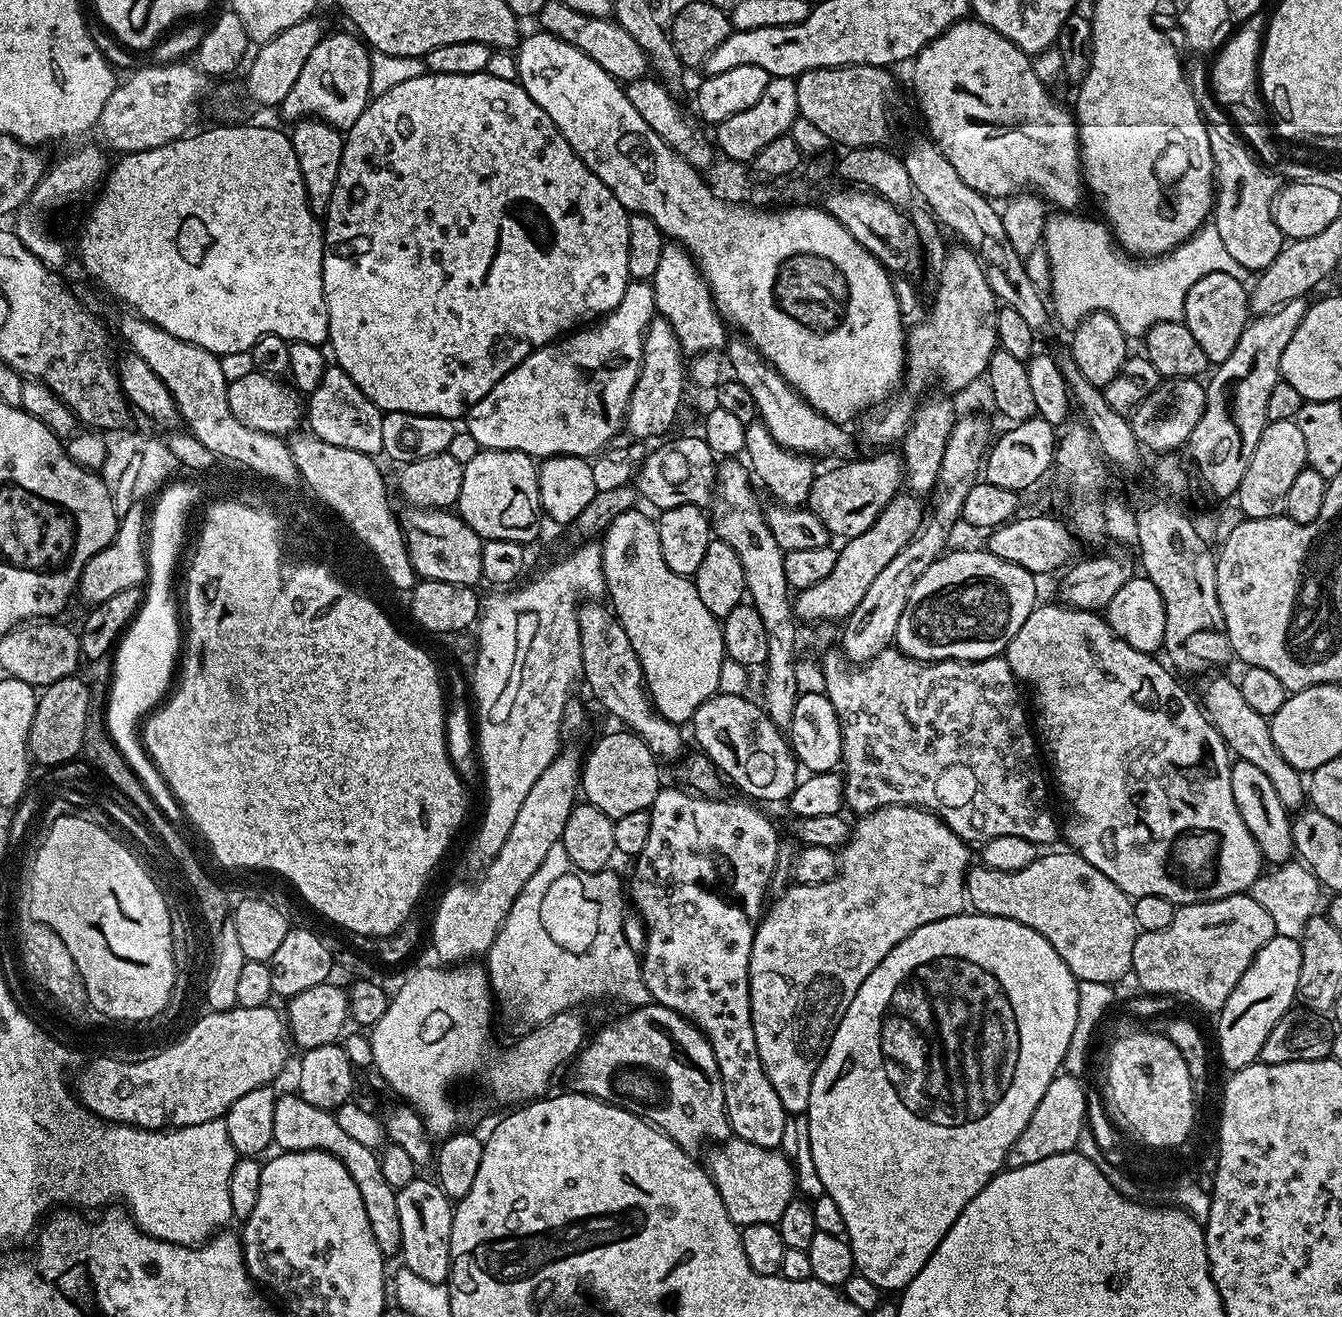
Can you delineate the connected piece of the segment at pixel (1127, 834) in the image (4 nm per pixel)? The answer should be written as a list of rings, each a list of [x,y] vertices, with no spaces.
[[[1055,602],[1055,603],[1056,603],[1056,604],[1044,604],[1044,603],[1041,603],[1041,604],[1040,604],[1040,605],[1039,605],[1039,606],[1037,606],[1037,607],[1035,607],[1035,608],[1033,608],[1033,610],[1032,610],[1032,613],[1031,613],[1031,614],[1030,614],[1030,618],[1026,618],[1026,622],[1022,622],[1022,630],[1018,630],[1018,634],[1014,634],[1014,638],[1013,638],[1013,639],[1012,639],[1012,641],[1011,641],[1011,642],[1010,642],[1010,643],[1008,643],[1008,647],[1007,647],[1007,649],[1006,649],[1006,659],[1007,659],[1007,662],[1008,662],[1008,665],[1009,665],[1009,666],[1010,666],[1010,670],[1011,670],[1011,671],[1012,671],[1012,672],[1013,672],[1013,673],[1014,673],[1014,675],[1015,675],[1015,676],[1016,676],[1016,679],[1017,679],[1017,681],[1019,681],[1019,683],[1020,683],[1020,684],[1021,684],[1021,685],[1024,685],[1024,686],[1026,686],[1026,688],[1027,688],[1027,684],[1028,684],[1028,688],[1029,688],[1029,690],[1030,690],[1030,691],[1032,691],[1032,700],[1031,700],[1031,696],[1030,696],[1030,708],[1031,708],[1031,711],[1032,711],[1032,712],[1033,712],[1033,713],[1034,713],[1034,732],[1035,732],[1035,735],[1036,735],[1036,736],[1037,736],[1037,737],[1038,737],[1038,738],[1039,738],[1039,741],[1040,741],[1040,742],[1041,742],[1041,743],[1042,743],[1042,748],[1043,748],[1043,751],[1044,751],[1044,752],[1045,752],[1045,753],[1046,753],[1046,756],[1047,756],[1047,752],[1046,752],[1046,751],[1048,751],[1048,756],[1049,756],[1049,758],[1050,758],[1050,759],[1052,759],[1052,772],[1051,772],[1051,768],[1050,768],[1050,774],[1051,774],[1051,777],[1052,777],[1052,778],[1053,778],[1053,779],[1054,779],[1054,784],[1055,784],[1055,787],[1056,787],[1056,784],[1057,784],[1057,786],[1058,786],[1058,787],[1060,787],[1060,792],[1061,792],[1061,794],[1062,794],[1062,795],[1064,795],[1064,800],[1065,800],[1065,802],[1066,802],[1066,803],[1068,803],[1068,817],[1066,817],[1066,818],[1065,818],[1065,820],[1064,820],[1064,817],[1063,817],[1063,820],[1062,820],[1062,836],[1063,836],[1063,839],[1064,839],[1064,836],[1065,836],[1065,838],[1066,838],[1066,839],[1068,839],[1068,844],[1067,844],[1067,847],[1068,847],[1068,848],[1069,848],[1069,849],[1071,849],[1071,851],[1073,851],[1073,852],[1077,852],[1077,853],[1078,853],[1078,855],[1079,855],[1079,856],[1081,856],[1081,857],[1082,857],[1082,858],[1086,858],[1086,862],[1090,862],[1090,866],[1094,866],[1094,867],[1095,867],[1095,868],[1097,868],[1097,869],[1098,869],[1098,870],[1102,870],[1102,874],[1106,874],[1106,878],[1110,878],[1110,882],[1114,882],[1114,886],[1118,886],[1118,887],[1119,887],[1119,888],[1121,888],[1121,890],[1123,890],[1123,891],[1124,891],[1124,893],[1125,893],[1125,894],[1127,894],[1127,895],[1128,895],[1128,896],[1131,896],[1131,897],[1133,897],[1133,898],[1135,898],[1135,897],[1138,897],[1138,896],[1145,896],[1145,895],[1146,895],[1146,894],[1158,894],[1158,898],[1166,898],[1166,899],[1167,899],[1167,900],[1168,900],[1168,901],[1170,901],[1170,902],[1171,902],[1171,903],[1172,903],[1172,904],[1175,904],[1175,905],[1177,905],[1177,906],[1179,906],[1179,905],[1182,905],[1182,904],[1197,904],[1197,903],[1198,903],[1198,902],[1210,902],[1210,901],[1211,901],[1211,900],[1217,900],[1217,899],[1218,899],[1218,898],[1226,898],[1226,897],[1227,897],[1227,896],[1239,896],[1239,895],[1241,895],[1241,894],[1244,894],[1244,893],[1247,893],[1247,892],[1248,892],[1248,891],[1249,891],[1249,890],[1250,890],[1250,889],[1252,889],[1252,887],[1253,887],[1253,886],[1254,886],[1254,882],[1255,882],[1255,881],[1256,881],[1256,880],[1257,880],[1257,879],[1258,879],[1258,877],[1259,877],[1259,876],[1260,876],[1260,873],[1261,873],[1261,871],[1262,871],[1262,869],[1263,869],[1263,868],[1264,868],[1264,867],[1265,867],[1265,864],[1266,864],[1266,861],[1265,861],[1265,859],[1264,859],[1264,855],[1262,855],[1262,854],[1261,854],[1261,853],[1260,853],[1260,851],[1259,851],[1259,850],[1258,850],[1258,842],[1254,842],[1254,834],[1250,834],[1250,830],[1246,830],[1246,822],[1242,822],[1242,814],[1238,814],[1238,806],[1237,806],[1237,805],[1236,805],[1236,803],[1235,803],[1235,802],[1234,802],[1234,790],[1233,790],[1233,789],[1232,789],[1232,764],[1231,764],[1231,763],[1230,763],[1230,759],[1229,759],[1229,760],[1228,760],[1228,756],[1229,756],[1229,757],[1230,757],[1230,749],[1229,749],[1229,747],[1228,747],[1228,745],[1227,745],[1227,744],[1225,744],[1225,743],[1224,743],[1224,740],[1223,740],[1223,738],[1221,738],[1221,737],[1220,737],[1220,735],[1219,735],[1219,734],[1218,734],[1218,730],[1214,730],[1214,726],[1213,726],[1213,725],[1212,725],[1212,723],[1211,723],[1211,722],[1210,722],[1210,721],[1209,721],[1209,720],[1208,720],[1208,718],[1207,718],[1207,716],[1205,716],[1205,714],[1204,714],[1204,710],[1203,710],[1203,708],[1201,708],[1201,707],[1200,707],[1200,705],[1199,705],[1199,703],[1197,703],[1197,701],[1196,701],[1196,700],[1195,700],[1195,699],[1194,699],[1194,696],[1193,696],[1193,693],[1192,693],[1192,696],[1191,696],[1191,694],[1190,694],[1190,693],[1188,693],[1188,692],[1187,692],[1187,690],[1186,690],[1186,689],[1184,689],[1184,688],[1183,688],[1183,686],[1182,686],[1182,685],[1180,685],[1180,684],[1179,684],[1179,682],[1178,682],[1178,681],[1176,681],[1176,680],[1175,680],[1175,678],[1174,678],[1174,677],[1172,677],[1172,676],[1171,676],[1171,674],[1170,674],[1170,673],[1168,673],[1168,672],[1167,672],[1167,670],[1166,670],[1166,669],[1164,669],[1164,668],[1163,668],[1163,666],[1162,666],[1162,665],[1160,665],[1160,664],[1159,664],[1159,662],[1158,662],[1158,661],[1156,661],[1156,659],[1157,659],[1157,657],[1156,657],[1156,656],[1155,656],[1155,655],[1152,655],[1152,654],[1149,654],[1149,653],[1146,653],[1146,652],[1139,652],[1139,651],[1138,651],[1138,650],[1134,650],[1134,646],[1130,646],[1130,645],[1129,645],[1129,644],[1127,644],[1127,643],[1126,643],[1126,642],[1122,642],[1122,638],[1118,638],[1118,634],[1114,634],[1114,630],[1110,630],[1110,626],[1109,626],[1109,625],[1108,625],[1108,621],[1107,621],[1107,619],[1105,619],[1105,617],[1104,617],[1104,616],[1103,616],[1103,615],[1101,615],[1101,613],[1100,613],[1100,612],[1087,612],[1087,611],[1086,611],[1086,610],[1082,610],[1082,609],[1081,609],[1081,608],[1070,608],[1070,607],[1068,607],[1068,605],[1067,605],[1067,604],[1065,604],[1065,603],[1063,603],[1063,602]]]

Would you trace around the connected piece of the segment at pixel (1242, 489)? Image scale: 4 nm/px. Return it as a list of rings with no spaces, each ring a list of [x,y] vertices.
[[[1295,419],[1269,420],[1262,430],[1262,438],[1258,438],[1258,446],[1254,446],[1254,454],[1250,454],[1250,466],[1246,466],[1246,474],[1242,474],[1242,482],[1234,497],[1242,516],[1257,520],[1285,515],[1288,506],[1286,494],[1290,494],[1294,478],[1298,478],[1298,474],[1306,465],[1306,441]]]

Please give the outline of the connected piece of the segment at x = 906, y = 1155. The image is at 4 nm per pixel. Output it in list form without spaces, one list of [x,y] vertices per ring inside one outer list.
[[[968,914],[963,917],[964,932],[948,932],[949,921],[939,920],[926,926],[918,926],[858,986],[854,1002],[842,1014],[838,1030],[814,1074],[814,1086],[810,1086],[808,1119],[808,1152],[812,1155],[812,1168],[820,1179],[823,1195],[834,1198],[842,1214],[842,1222],[848,1245],[852,1247],[856,1272],[870,1278],[874,1286],[892,1294],[903,1290],[926,1266],[930,1254],[938,1250],[938,1242],[946,1238],[950,1226],[958,1222],[958,1214],[1005,1167],[1010,1146],[1018,1142],[1018,1134],[1026,1130],[1042,1094],[1050,1082],[1063,1069],[1070,1038],[1074,1038],[1074,1026],[1078,1026],[1078,981],[1076,975],[1062,962],[1058,950],[1042,938],[1042,934],[1027,930],[1014,930],[1011,920],[997,916]]]

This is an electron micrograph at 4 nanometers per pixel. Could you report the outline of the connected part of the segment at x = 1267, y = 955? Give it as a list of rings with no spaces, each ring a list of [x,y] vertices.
[[[1277,935],[1270,938],[1262,950],[1258,950],[1254,962],[1250,962],[1246,974],[1238,978],[1238,986],[1234,986],[1230,998],[1226,998],[1214,1020],[1215,1026],[1220,1029],[1223,1044],[1220,1060],[1223,1067],[1235,1070],[1260,1060],[1262,1042],[1270,1038],[1270,1030],[1278,1026],[1278,1018],[1282,1018],[1282,1014],[1286,1014],[1297,1003],[1296,987],[1301,966],[1302,950],[1299,940],[1294,938]]]

